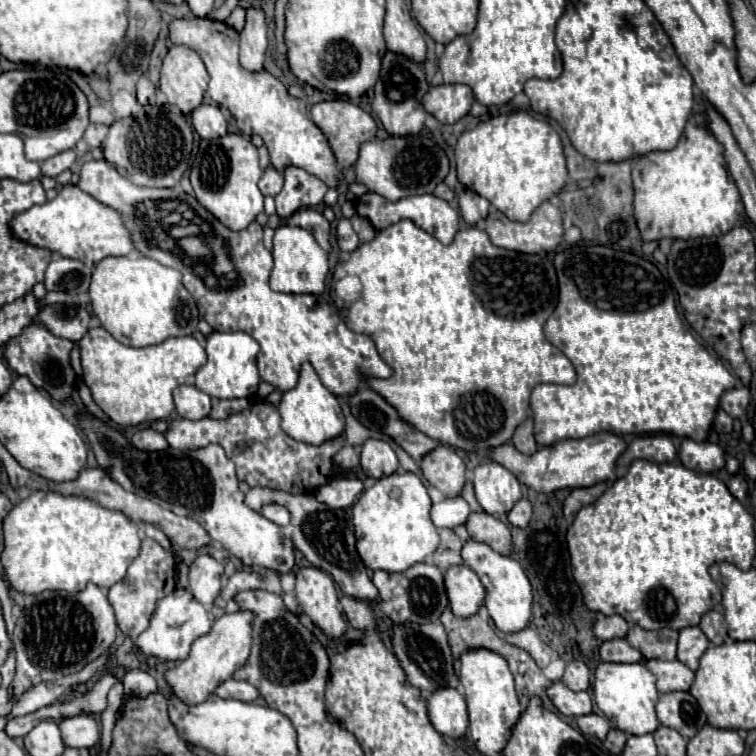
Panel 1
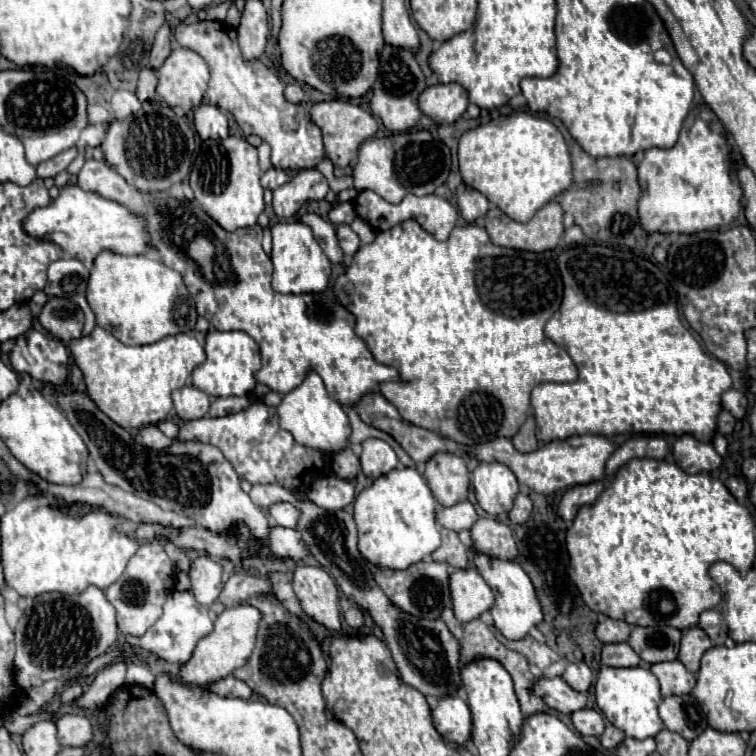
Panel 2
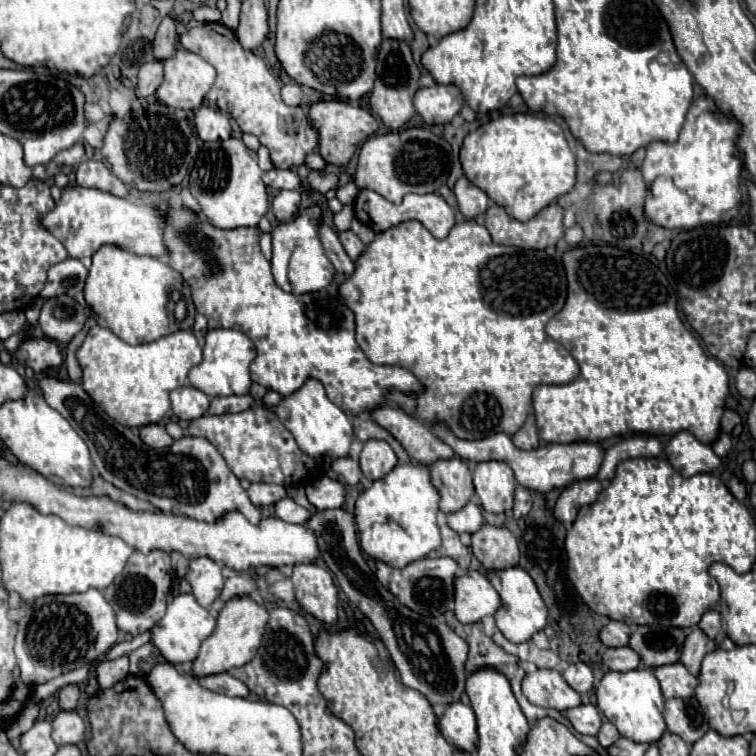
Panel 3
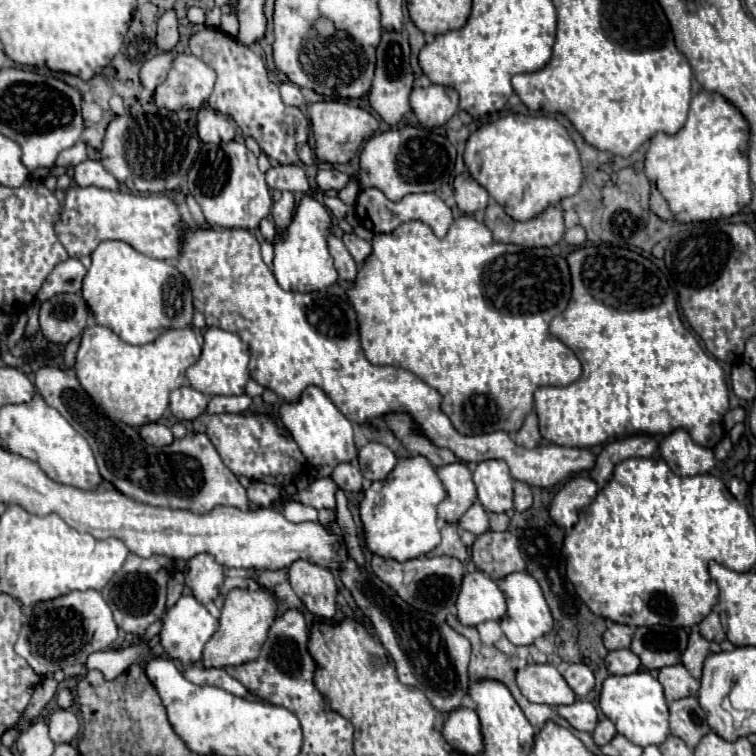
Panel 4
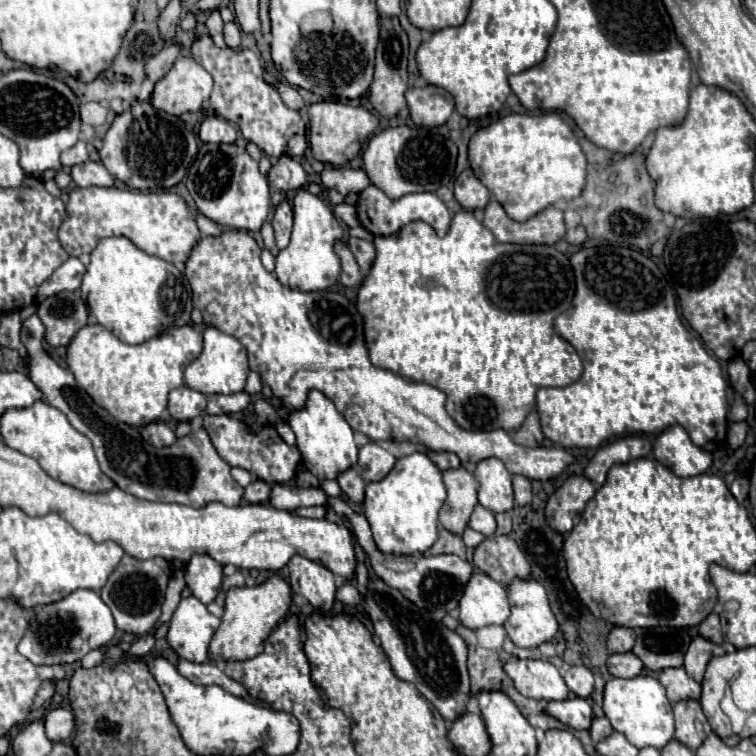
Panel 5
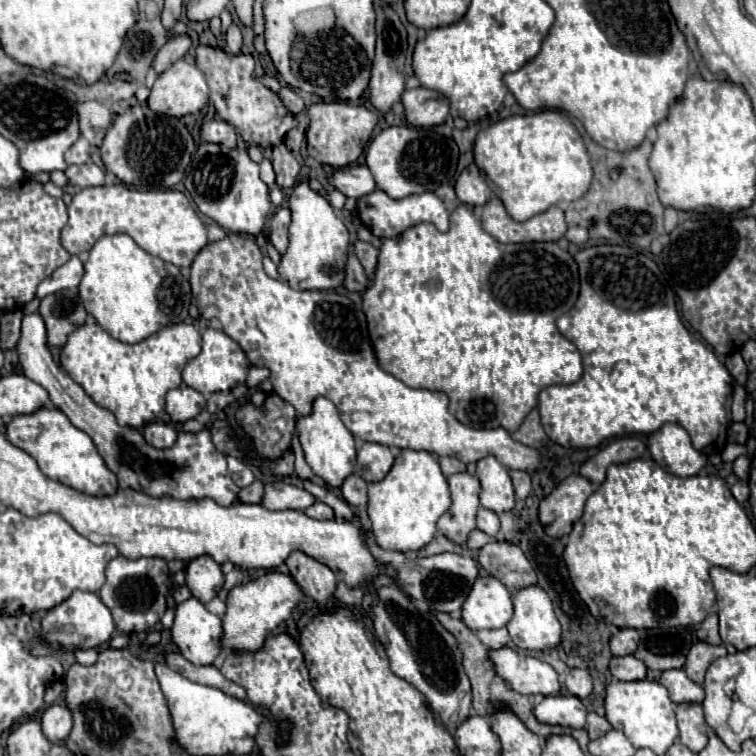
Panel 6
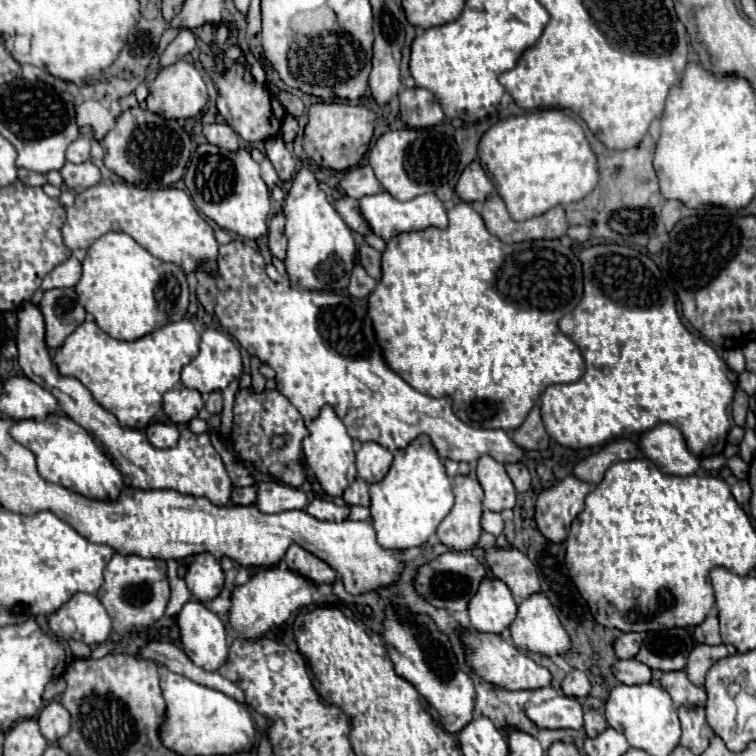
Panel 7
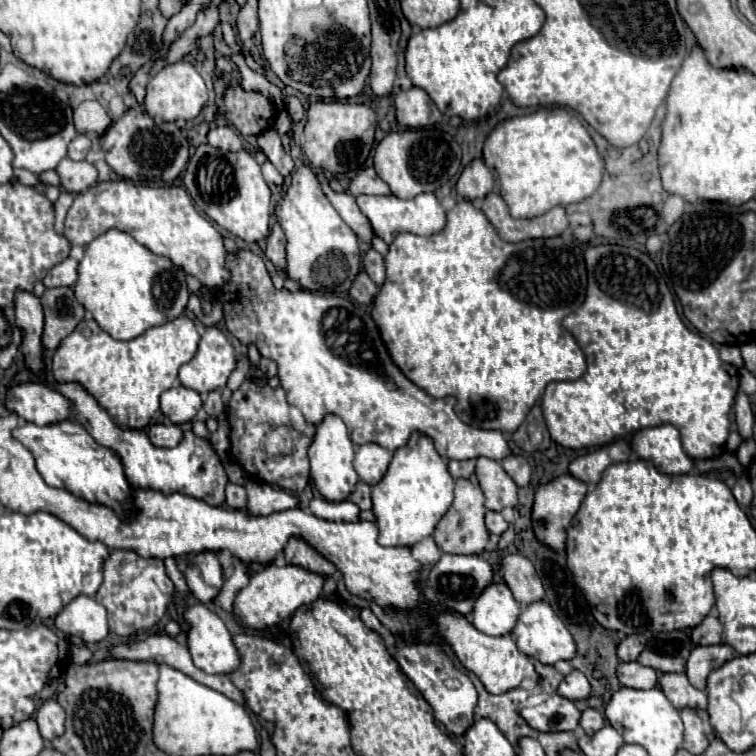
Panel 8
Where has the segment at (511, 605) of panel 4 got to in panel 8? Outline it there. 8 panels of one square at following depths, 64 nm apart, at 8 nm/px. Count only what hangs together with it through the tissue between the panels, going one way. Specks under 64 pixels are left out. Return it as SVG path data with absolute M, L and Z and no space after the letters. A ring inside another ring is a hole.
M536 602L536 604L526 606L514 626L514 634L518 638L516 644L518 644L520 652L540 660L542 664L554 666L558 660L572 660L576 654L576 642L572 638L572 634L568 632L564 622L554 614L554 610L550 608L548 602Z

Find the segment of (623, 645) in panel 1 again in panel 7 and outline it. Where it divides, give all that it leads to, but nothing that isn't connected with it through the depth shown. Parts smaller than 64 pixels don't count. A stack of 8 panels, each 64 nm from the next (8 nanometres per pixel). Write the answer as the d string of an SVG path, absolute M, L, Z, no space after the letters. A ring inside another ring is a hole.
M618 660L612 668L618 682L634 686L634 684L648 684L652 680L652 670L638 660Z

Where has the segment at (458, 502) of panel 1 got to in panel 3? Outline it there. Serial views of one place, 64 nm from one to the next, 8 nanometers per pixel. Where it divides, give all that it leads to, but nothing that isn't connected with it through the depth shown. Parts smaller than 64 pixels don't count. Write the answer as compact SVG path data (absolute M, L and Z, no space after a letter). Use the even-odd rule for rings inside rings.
M468 502L460 512L452 512L446 516L448 526L456 532L476 532L482 528L484 524L484 516L482 510L476 502Z

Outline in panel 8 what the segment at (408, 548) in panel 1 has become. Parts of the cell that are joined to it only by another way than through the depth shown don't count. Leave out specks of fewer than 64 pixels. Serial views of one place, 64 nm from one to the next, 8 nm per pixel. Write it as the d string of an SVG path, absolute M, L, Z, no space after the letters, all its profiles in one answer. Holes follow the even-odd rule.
M412 432L408 442L394 452L384 478L372 486L372 502L376 524L380 528L382 546L414 546L430 536L444 512L454 500L454 478L444 458L436 452L430 436Z

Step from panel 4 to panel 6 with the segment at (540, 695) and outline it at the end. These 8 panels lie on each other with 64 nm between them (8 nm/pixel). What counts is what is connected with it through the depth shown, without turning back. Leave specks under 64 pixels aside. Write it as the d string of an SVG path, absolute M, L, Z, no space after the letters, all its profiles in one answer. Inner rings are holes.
M508 646L498 650L488 650L494 672L504 678L504 682L520 694L542 694L552 696L560 692L560 682L556 670L532 656L520 654Z

